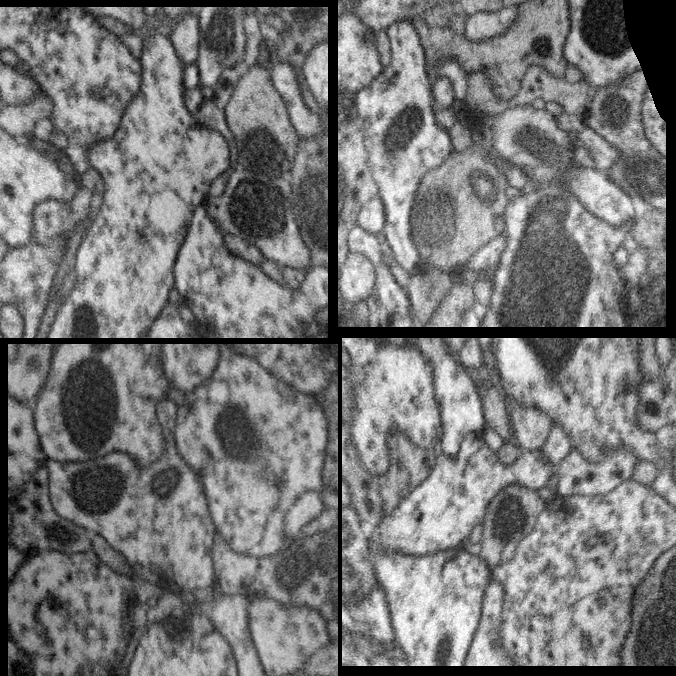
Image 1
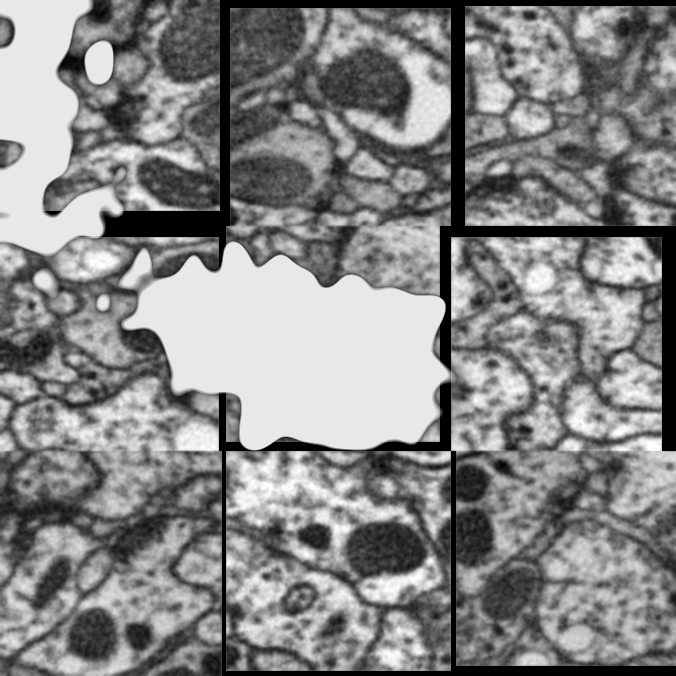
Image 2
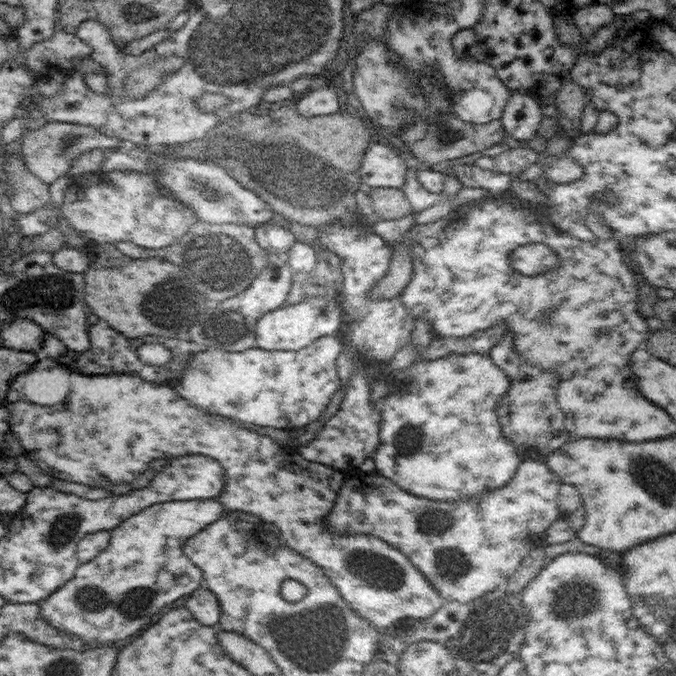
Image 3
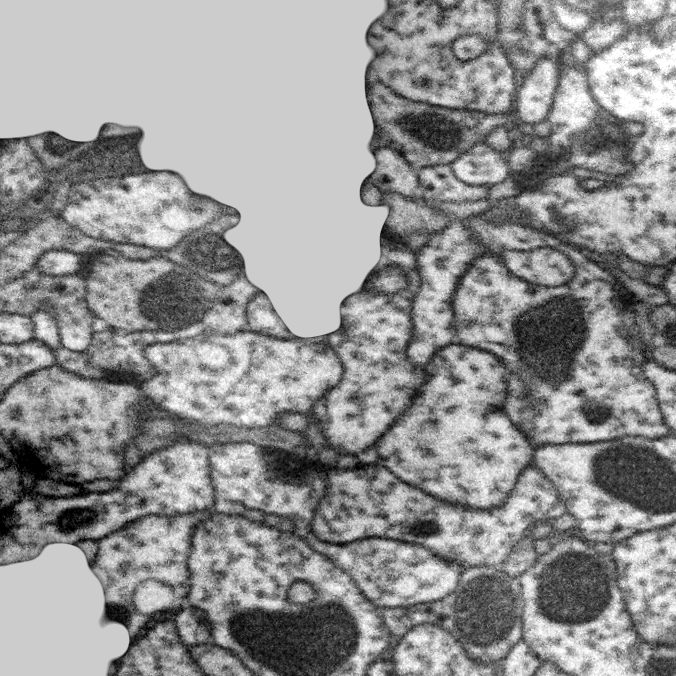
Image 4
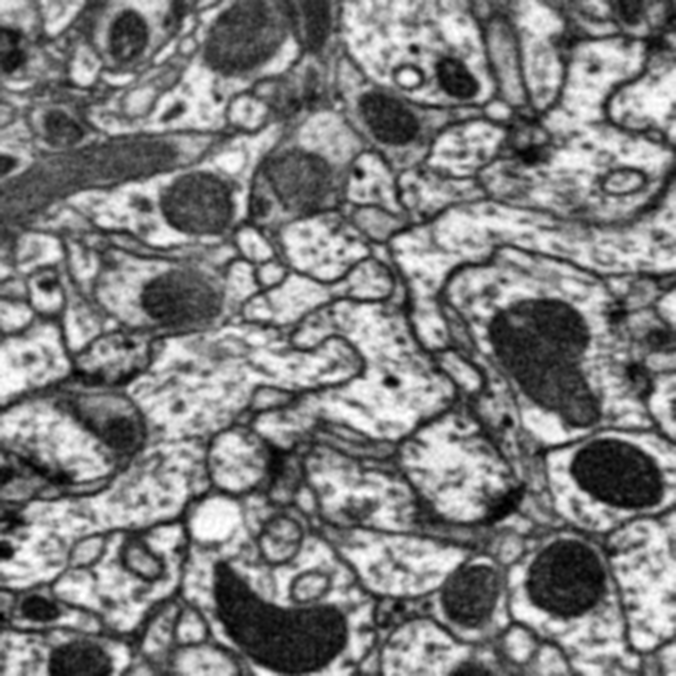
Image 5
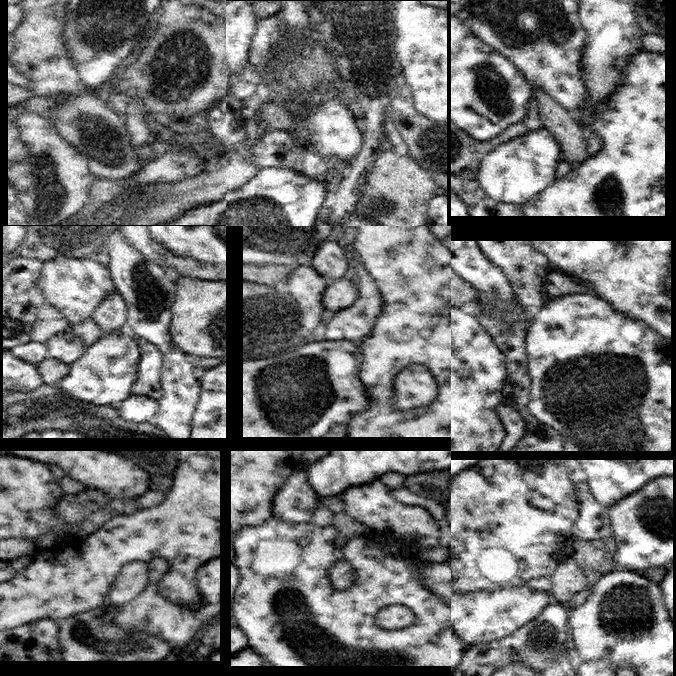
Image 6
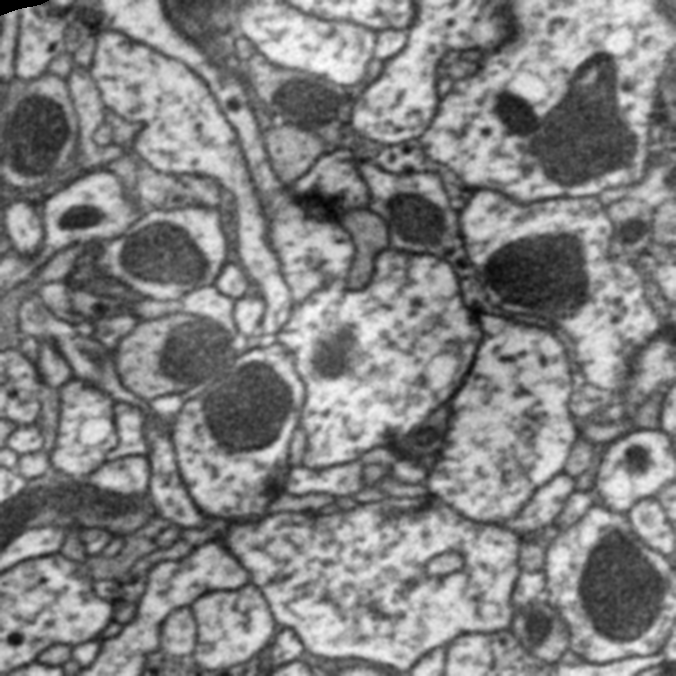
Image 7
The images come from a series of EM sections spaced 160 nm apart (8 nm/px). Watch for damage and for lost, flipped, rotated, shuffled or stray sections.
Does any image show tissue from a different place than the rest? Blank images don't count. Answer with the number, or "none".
none

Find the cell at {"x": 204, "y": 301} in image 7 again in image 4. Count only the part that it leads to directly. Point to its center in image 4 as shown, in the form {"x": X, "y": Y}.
{"x": 228, "y": 315}

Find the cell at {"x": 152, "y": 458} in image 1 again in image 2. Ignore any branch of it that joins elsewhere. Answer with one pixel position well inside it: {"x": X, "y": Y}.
{"x": 141, "y": 447}

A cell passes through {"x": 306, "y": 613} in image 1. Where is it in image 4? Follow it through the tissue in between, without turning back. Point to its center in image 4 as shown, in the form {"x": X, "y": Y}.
{"x": 675, "y": 390}

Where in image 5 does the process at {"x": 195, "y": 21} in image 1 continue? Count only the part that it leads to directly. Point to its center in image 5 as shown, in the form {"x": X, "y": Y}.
{"x": 10, "y": 316}

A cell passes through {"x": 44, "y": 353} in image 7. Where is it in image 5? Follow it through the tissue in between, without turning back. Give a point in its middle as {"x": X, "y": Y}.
{"x": 45, "y": 293}

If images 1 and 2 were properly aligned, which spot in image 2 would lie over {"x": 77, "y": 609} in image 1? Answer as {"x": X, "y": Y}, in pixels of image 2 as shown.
{"x": 593, "y": 588}

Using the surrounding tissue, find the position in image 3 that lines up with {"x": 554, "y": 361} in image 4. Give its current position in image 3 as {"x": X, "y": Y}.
{"x": 550, "y": 354}

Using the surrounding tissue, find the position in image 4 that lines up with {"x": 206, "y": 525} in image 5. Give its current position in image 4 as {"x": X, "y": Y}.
{"x": 207, "y": 535}

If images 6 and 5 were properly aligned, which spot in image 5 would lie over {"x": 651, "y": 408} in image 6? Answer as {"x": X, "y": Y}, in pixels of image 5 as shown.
{"x": 596, "y": 362}

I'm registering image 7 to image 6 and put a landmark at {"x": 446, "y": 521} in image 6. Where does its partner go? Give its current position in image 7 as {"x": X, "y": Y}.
{"x": 443, "y": 467}

